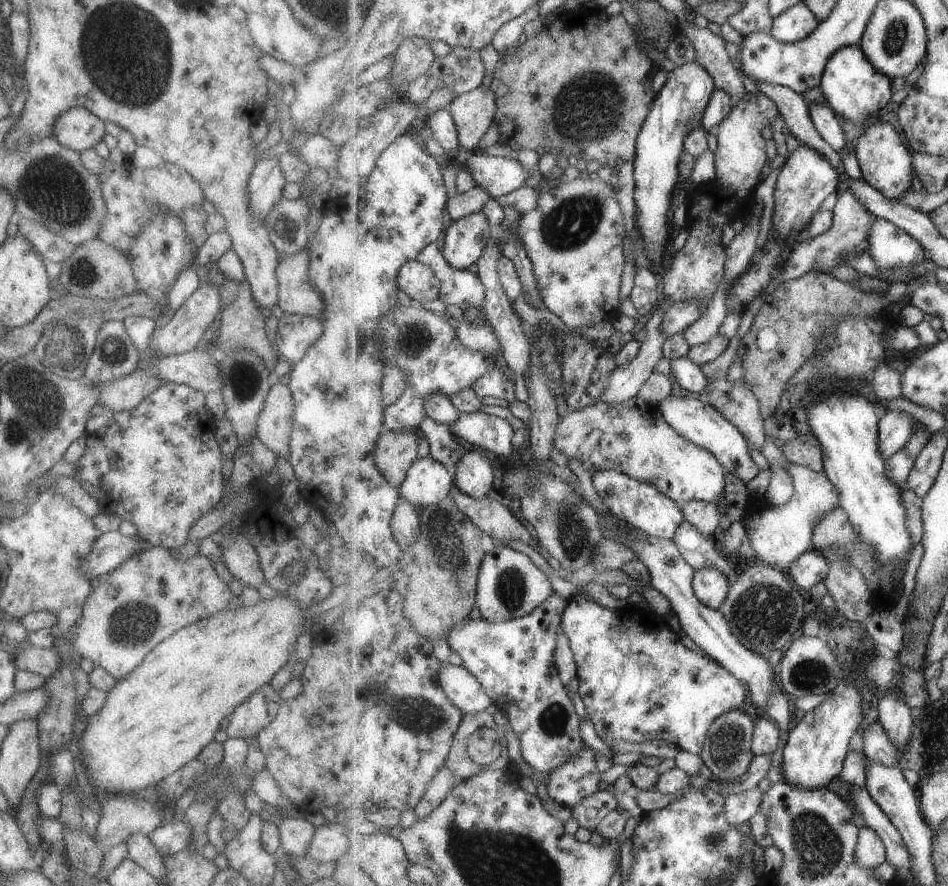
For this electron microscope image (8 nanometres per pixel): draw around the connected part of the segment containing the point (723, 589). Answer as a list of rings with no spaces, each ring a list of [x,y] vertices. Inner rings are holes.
[[[709,566],[696,571],[692,584],[697,598],[704,606],[718,610],[727,600],[730,590],[727,576],[721,570]]]

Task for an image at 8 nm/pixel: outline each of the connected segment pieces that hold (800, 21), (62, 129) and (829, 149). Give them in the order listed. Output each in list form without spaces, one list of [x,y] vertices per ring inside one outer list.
[[[802,1],[774,18],[771,35],[780,42],[793,43],[808,38],[819,26],[817,14]]]
[[[82,107],[69,108],[57,114],[51,124],[53,128],[50,136],[79,154],[87,148],[93,148],[106,134],[103,121]]]
[[[758,82],[758,86],[760,92],[774,102],[796,140],[805,146],[813,146],[814,150],[821,150],[821,154],[825,154],[825,158],[841,172],[843,160],[838,152],[833,150],[833,146],[830,146],[829,142],[824,140],[818,132],[811,117],[811,106],[807,104],[805,98],[795,90],[785,86],[769,82]]]

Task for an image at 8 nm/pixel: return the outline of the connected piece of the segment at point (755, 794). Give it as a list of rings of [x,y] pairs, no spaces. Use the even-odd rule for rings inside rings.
[[[756,788],[745,790],[741,794],[733,794],[726,798],[725,814],[733,826],[741,827],[741,824],[749,822],[757,812],[760,812],[763,804],[764,793]]]

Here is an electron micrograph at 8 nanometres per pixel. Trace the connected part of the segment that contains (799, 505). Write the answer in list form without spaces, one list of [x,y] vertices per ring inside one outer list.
[[[793,463],[789,466],[789,470],[795,478],[793,499],[779,507],[761,506],[761,510],[742,520],[747,531],[747,538],[751,546],[755,548],[759,560],[783,571],[785,568],[789,569],[795,558],[814,548],[812,539],[819,518],[825,519],[828,513],[840,508],[840,494],[833,488],[825,472],[819,473]]]

